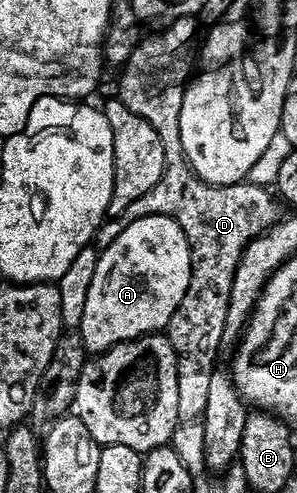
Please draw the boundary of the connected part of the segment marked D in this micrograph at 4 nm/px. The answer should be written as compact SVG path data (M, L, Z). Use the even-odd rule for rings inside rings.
M185 16L176 18L176 22L164 28L151 31L151 36L143 35L134 45L126 63L121 65L122 77L118 80L117 99L122 100L124 106L132 110L132 114L140 114L140 118L144 118L144 122L156 130L164 146L164 174L160 174L160 182L156 182L148 194L136 198L128 210L119 216L110 216L103 222L93 239L99 249L107 248L120 234L120 230L141 216L172 218L180 230L184 230L184 238L188 238L188 290L184 298L180 298L180 306L176 306L176 314L172 314L170 325L164 329L178 359L176 410L182 422L197 421L208 403L208 386L216 370L217 364L214 363L218 360L218 347L224 344L222 335L228 318L228 302L236 266L248 242L252 242L262 232L267 232L280 219L279 201L269 187L249 182L225 186L205 184L186 161L184 146L180 146L180 106L196 64L196 41L199 39L197 23L199 21L194 16Z

